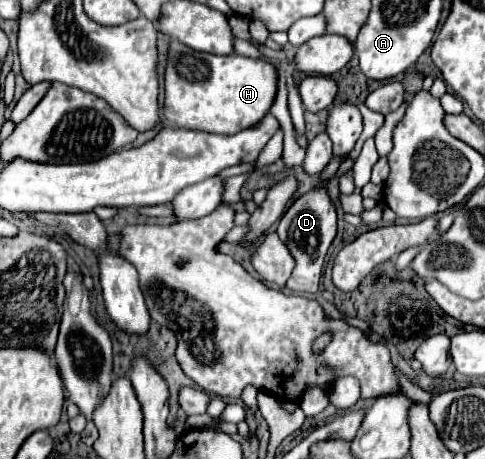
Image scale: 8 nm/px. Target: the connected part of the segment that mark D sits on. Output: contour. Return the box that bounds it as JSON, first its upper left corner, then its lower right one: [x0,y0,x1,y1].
[277,186,337,292]

